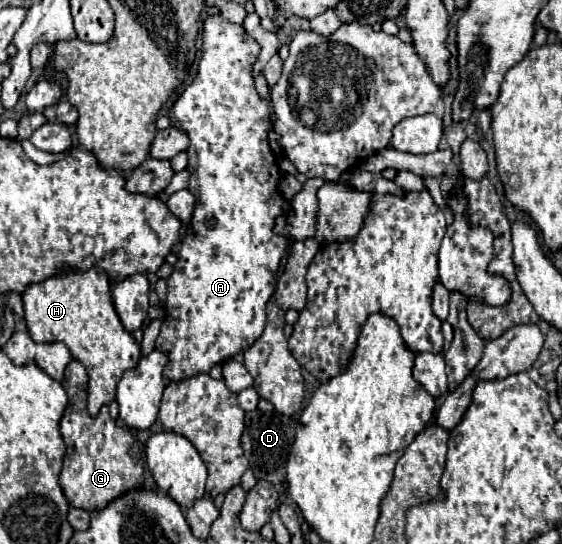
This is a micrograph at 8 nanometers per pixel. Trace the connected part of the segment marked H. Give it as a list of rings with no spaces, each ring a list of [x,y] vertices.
[[[93,266],[83,274],[67,272],[57,278],[33,284],[23,292],[25,322],[35,342],[63,342],[75,360],[83,362],[89,374],[87,408],[91,418],[101,406],[115,400],[115,388],[127,370],[133,370],[141,360],[141,346],[119,320],[111,302],[111,284],[103,268]]]

